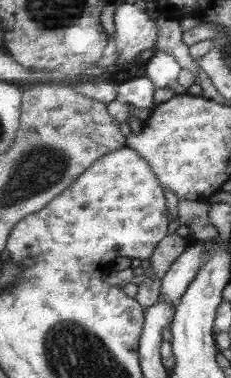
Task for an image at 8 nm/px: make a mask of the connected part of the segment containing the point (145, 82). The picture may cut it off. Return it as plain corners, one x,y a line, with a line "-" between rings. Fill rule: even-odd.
136,77
131,81
116,85
118,100
130,107
148,113
154,107
155,85
146,77

